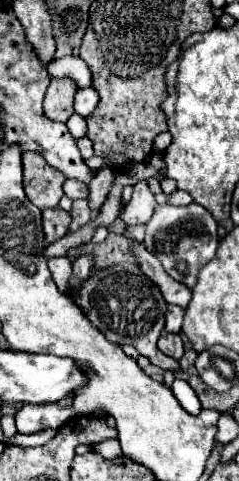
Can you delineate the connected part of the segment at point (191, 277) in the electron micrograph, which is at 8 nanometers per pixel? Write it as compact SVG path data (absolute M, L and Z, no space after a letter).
M170 203L158 205L154 211L154 219L150 219L146 225L144 243L150 249L150 253L154 253L160 259L170 277L192 289L196 285L200 269L214 257L218 249L216 221L198 203L190 203L186 207L174 207Z

